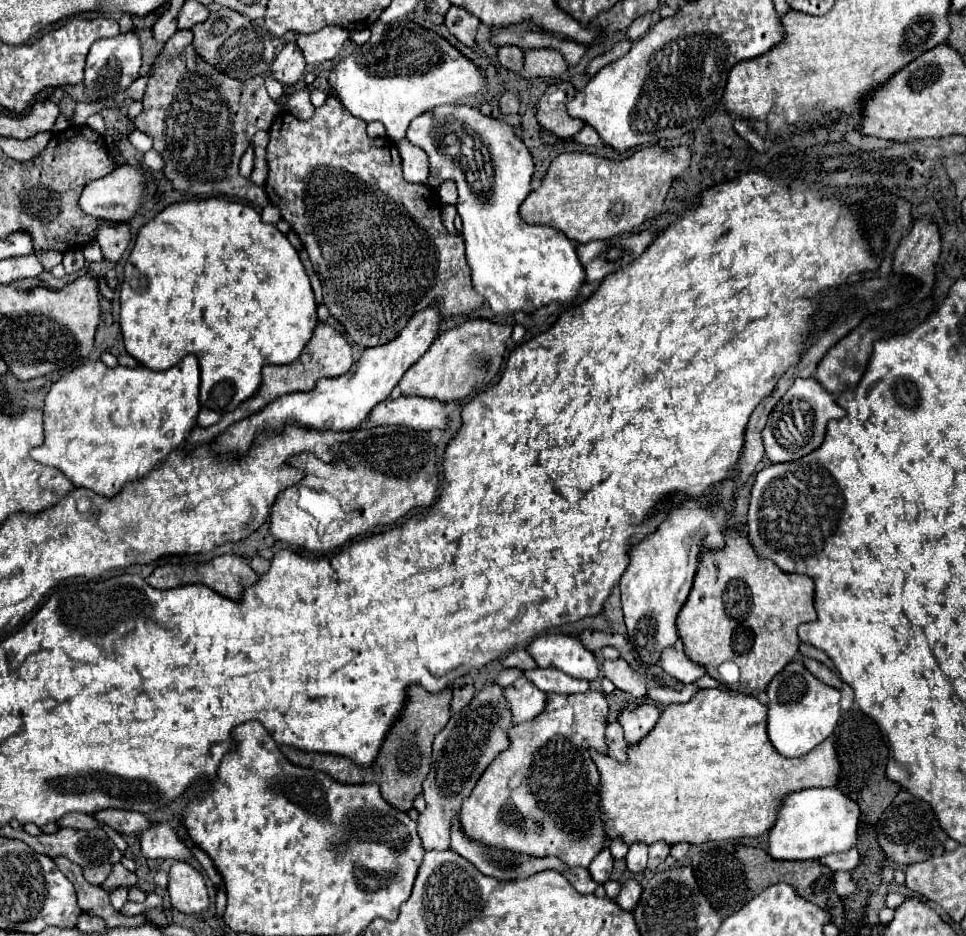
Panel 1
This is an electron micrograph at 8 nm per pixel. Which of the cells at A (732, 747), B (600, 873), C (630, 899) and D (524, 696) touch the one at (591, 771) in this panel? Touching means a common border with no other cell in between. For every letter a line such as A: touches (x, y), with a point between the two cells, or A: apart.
A: touches (600, 788)
B: touches (595, 856)
C: apart
D: touches (537, 715)

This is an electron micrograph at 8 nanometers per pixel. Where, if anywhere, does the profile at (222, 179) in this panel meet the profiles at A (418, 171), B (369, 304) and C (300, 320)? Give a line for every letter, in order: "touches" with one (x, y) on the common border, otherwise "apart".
A: apart
B: touches (266, 194)
C: touches (206, 197)

